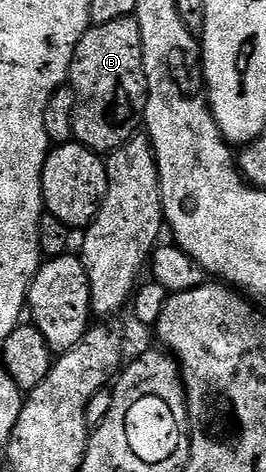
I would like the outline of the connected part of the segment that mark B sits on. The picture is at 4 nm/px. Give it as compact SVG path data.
M135 18L119 19L109 23L89 26L88 32L78 41L72 58L72 68L68 71L68 83L72 88L76 104L72 118L72 134L75 142L97 153L117 151L126 140L141 130L146 109L148 86L142 61L142 41Z

